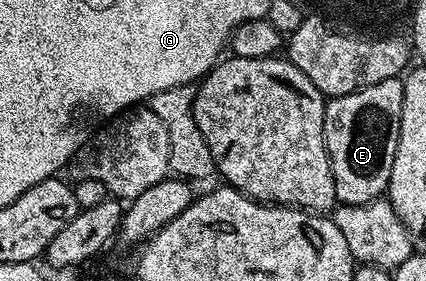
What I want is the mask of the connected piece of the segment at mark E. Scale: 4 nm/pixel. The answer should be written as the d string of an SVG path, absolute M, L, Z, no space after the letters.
M400 76L388 77L376 85L366 86L354 93L329 99L324 105L324 145L336 183L336 198L340 204L369 204L387 193L390 170L394 170L394 154L400 137L400 115L404 81Z

